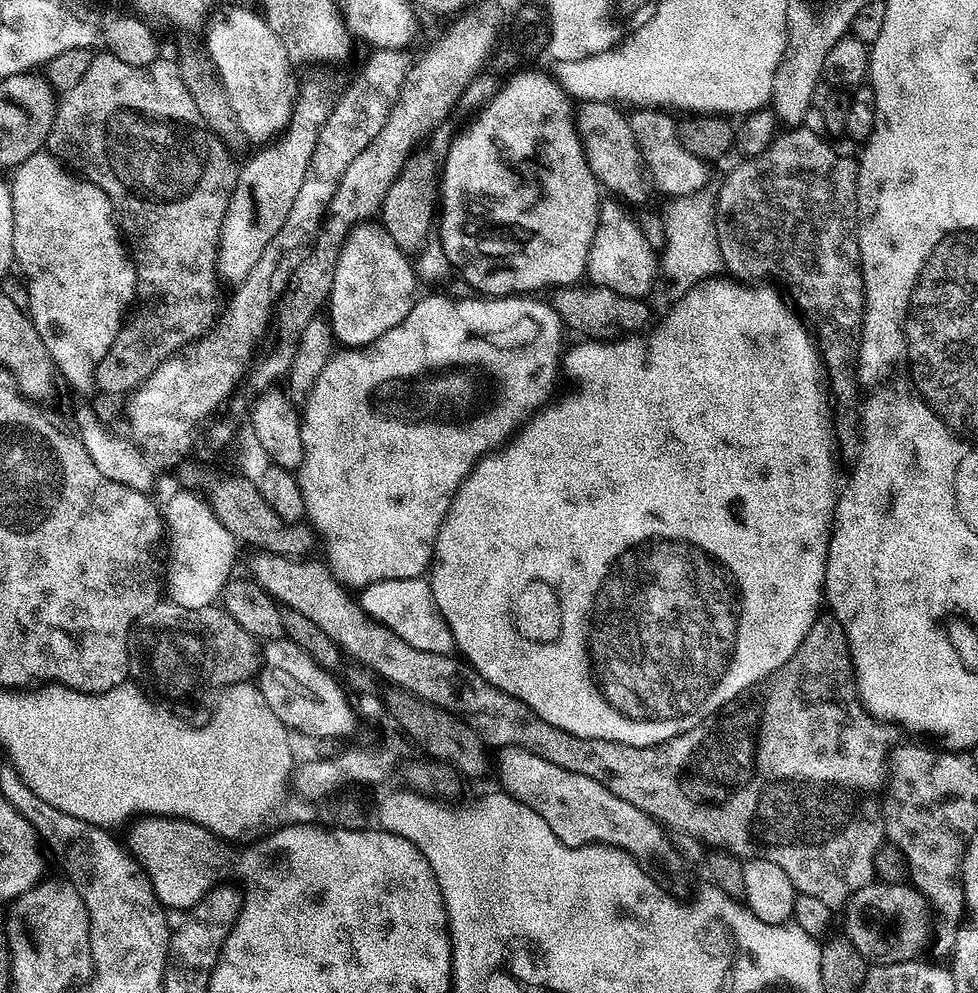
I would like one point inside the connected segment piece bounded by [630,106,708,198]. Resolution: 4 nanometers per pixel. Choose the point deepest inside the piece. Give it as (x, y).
(674, 170)

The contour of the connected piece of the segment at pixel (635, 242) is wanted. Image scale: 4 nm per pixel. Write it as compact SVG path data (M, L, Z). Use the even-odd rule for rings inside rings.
M608 199L601 203L596 233L588 246L587 279L592 279L589 281L595 287L612 290L614 294L647 297L652 283L656 278L658 280L658 252L651 248L642 230L636 225L633 213L627 212L628 208L623 203Z

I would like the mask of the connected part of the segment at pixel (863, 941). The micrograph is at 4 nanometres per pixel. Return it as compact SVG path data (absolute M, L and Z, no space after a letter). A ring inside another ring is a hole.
M873 882L862 886L862 890L853 892L847 905L848 928L846 934L850 942L862 954L869 965L899 964L901 960L914 960L921 955L928 938L928 927L933 927L934 913L928 900L922 893L913 888L911 883L885 884Z

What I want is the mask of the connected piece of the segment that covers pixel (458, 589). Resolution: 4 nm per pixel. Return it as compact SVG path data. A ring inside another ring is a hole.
M707 278L693 285L680 298L681 300L657 322L653 332L628 334L623 338L584 338L579 341L581 344L576 344L569 352L567 349L563 353L562 368L564 364L565 374L576 383L572 396L550 405L549 408L541 407L536 413L541 412L528 425L524 424L507 443L476 460L471 471L460 481L459 487L450 497L448 511L445 512L444 519L440 521L440 529L436 532L435 560L430 568L433 602L448 623L454 644L459 650L461 648L462 651L468 652L467 663L471 664L485 680L497 685L503 692L511 692L514 698L518 698L523 704L530 706L530 710L537 712L543 720L550 722L550 726L558 726L558 730L566 730L582 738L598 738L643 748L666 742L698 726L701 720L715 716L735 696L739 696L759 680L765 680L771 672L782 667L798 650L810 626L814 626L816 617L822 612L824 571L838 495L836 432L832 429L832 404L828 401L827 390L824 389L826 365L820 355L817 341L806 330L806 326L802 326L797 313L788 307L785 297L774 289L744 286L735 278Z

